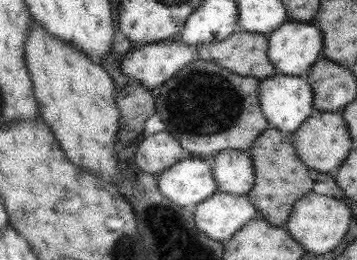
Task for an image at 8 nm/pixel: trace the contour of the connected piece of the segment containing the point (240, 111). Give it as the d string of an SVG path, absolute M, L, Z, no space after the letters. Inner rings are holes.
M190 61L167 79L167 83L161 85L159 95L155 97L155 113L161 117L165 131L177 140L177 143L185 151L185 154L209 160L218 151L223 150L247 150L251 147L252 139L258 136L268 127L257 101L256 89L259 80L253 77L241 77L230 71L215 67L213 62Z

